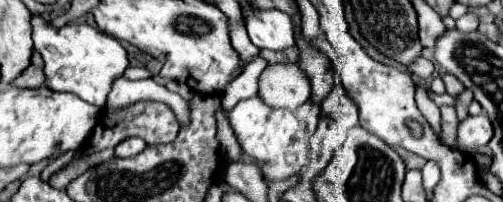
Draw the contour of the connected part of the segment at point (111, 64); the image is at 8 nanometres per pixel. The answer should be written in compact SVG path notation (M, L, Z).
M33 16L31 24L35 50L39 50L45 60L45 86L57 92L73 92L81 100L99 108L105 106L113 82L121 78L129 66L129 56L121 42L89 24L53 28L39 16Z

